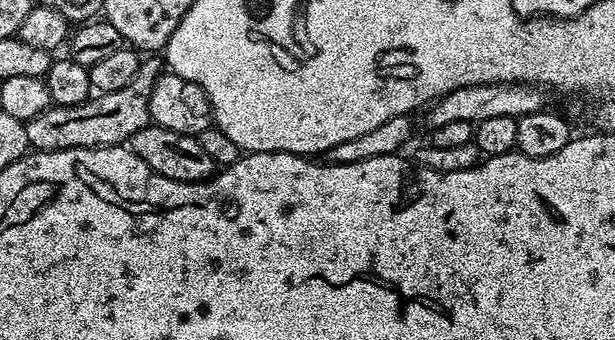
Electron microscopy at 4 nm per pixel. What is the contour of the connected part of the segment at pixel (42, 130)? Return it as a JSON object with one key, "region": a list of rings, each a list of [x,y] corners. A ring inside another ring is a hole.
{"region":[[[152,54],[141,59],[138,74],[122,90],[102,92],[93,95],[84,104],[78,106],[62,106],[53,104],[51,108],[42,110],[34,118],[26,121],[26,138],[29,149],[37,152],[57,152],[71,148],[115,148],[131,141],[138,130],[148,127],[150,114],[150,94],[154,90],[154,82],[165,71],[166,64],[159,55]]]}

